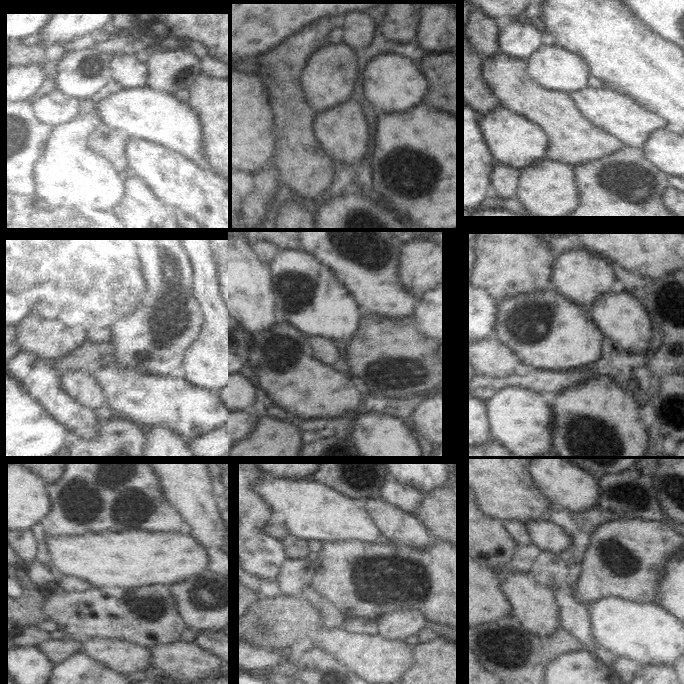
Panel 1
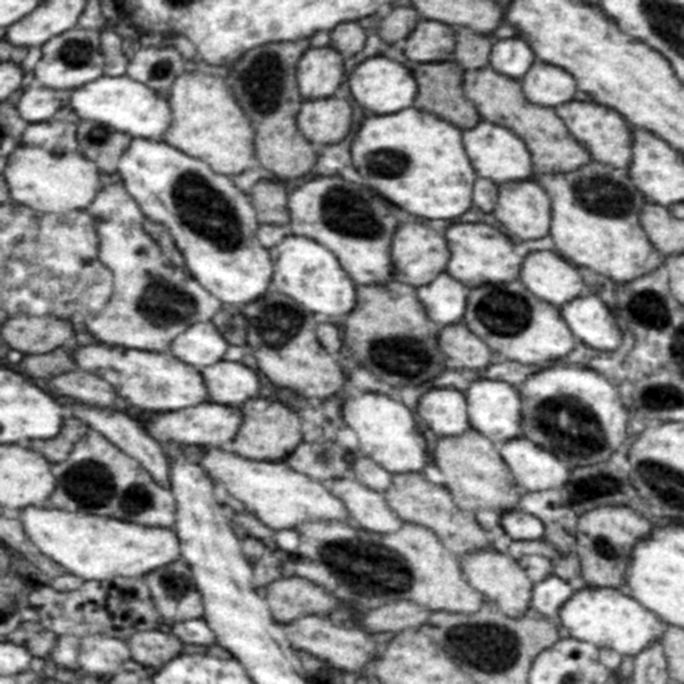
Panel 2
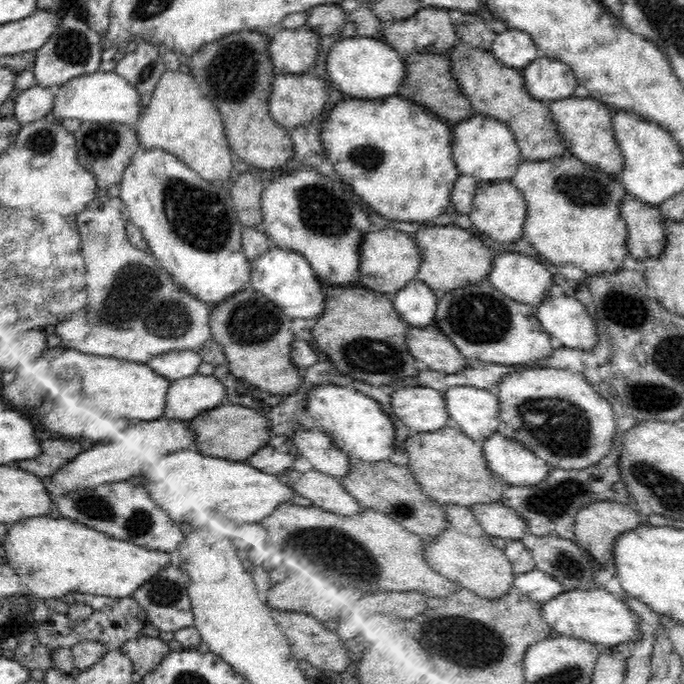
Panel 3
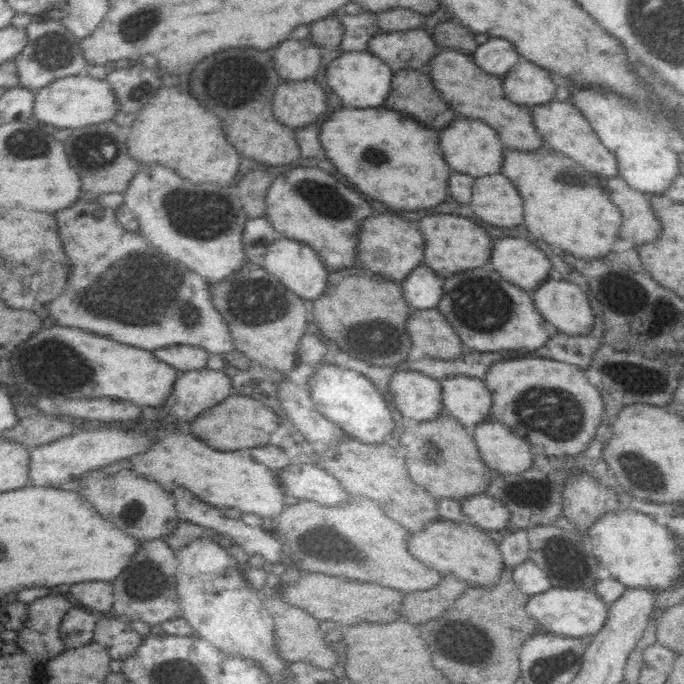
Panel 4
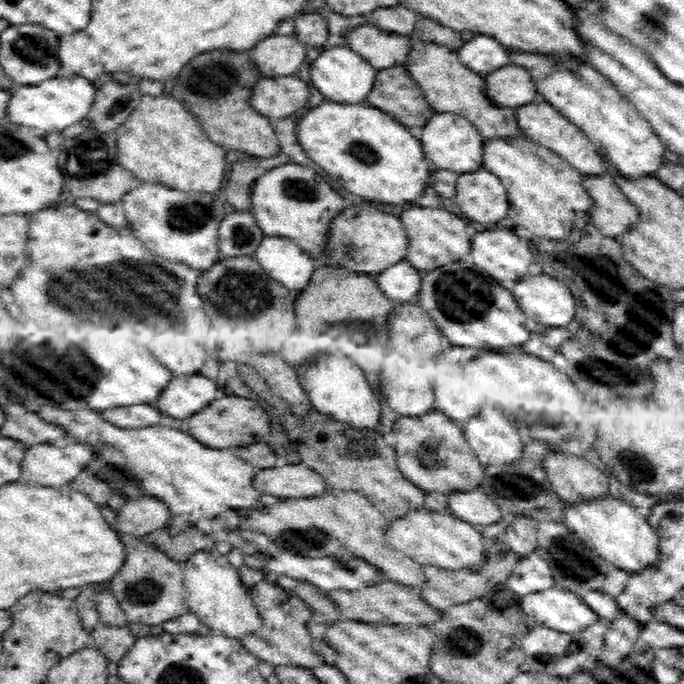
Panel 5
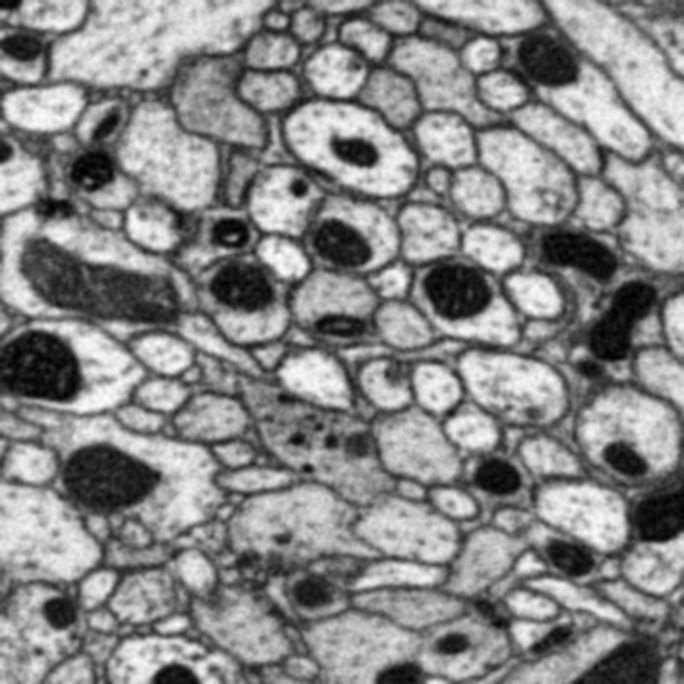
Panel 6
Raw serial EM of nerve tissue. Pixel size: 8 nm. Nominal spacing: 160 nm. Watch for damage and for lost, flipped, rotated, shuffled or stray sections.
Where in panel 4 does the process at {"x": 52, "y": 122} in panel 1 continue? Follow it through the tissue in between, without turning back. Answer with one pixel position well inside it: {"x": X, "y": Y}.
{"x": 16, "y": 104}

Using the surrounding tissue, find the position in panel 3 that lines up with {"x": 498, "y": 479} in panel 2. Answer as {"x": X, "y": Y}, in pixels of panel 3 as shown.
{"x": 494, "y": 482}

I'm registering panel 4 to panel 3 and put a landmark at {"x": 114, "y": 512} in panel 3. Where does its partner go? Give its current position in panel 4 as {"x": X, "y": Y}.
{"x": 110, "y": 492}

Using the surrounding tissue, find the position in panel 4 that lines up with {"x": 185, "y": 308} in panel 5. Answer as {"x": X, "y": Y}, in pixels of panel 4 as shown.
{"x": 191, "y": 307}

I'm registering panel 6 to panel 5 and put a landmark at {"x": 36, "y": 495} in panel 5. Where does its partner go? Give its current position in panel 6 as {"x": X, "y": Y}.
{"x": 30, "y": 494}

